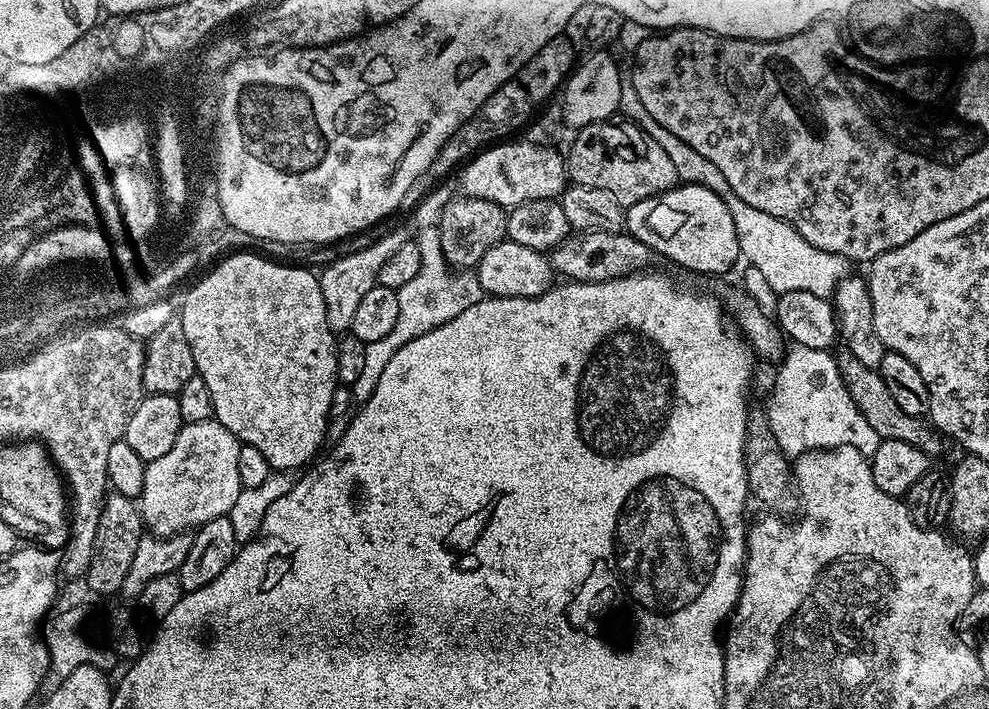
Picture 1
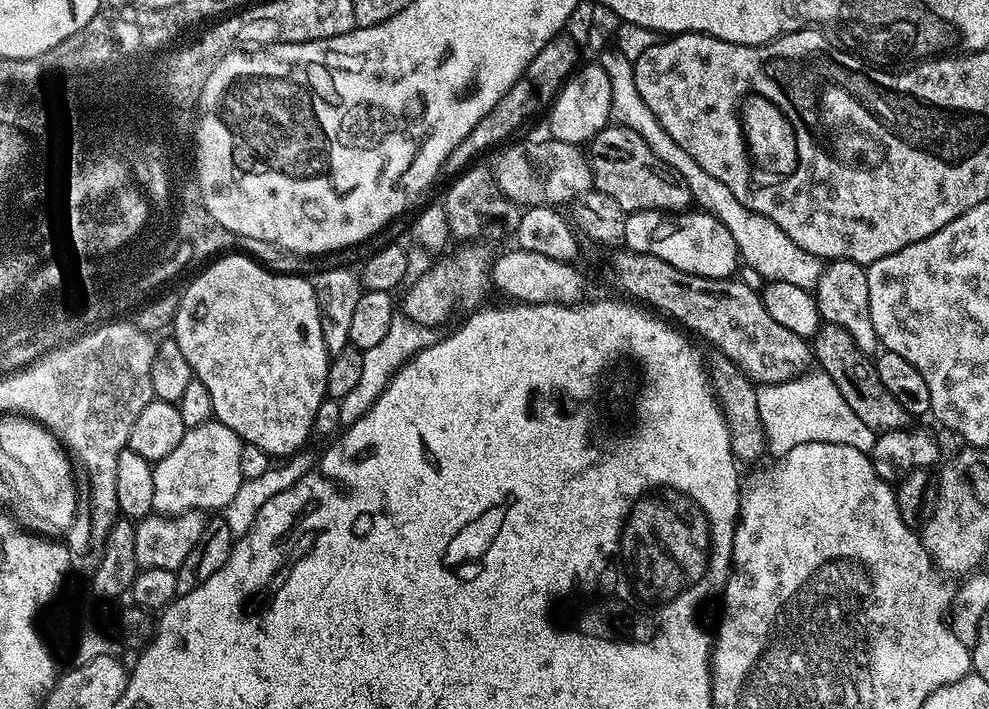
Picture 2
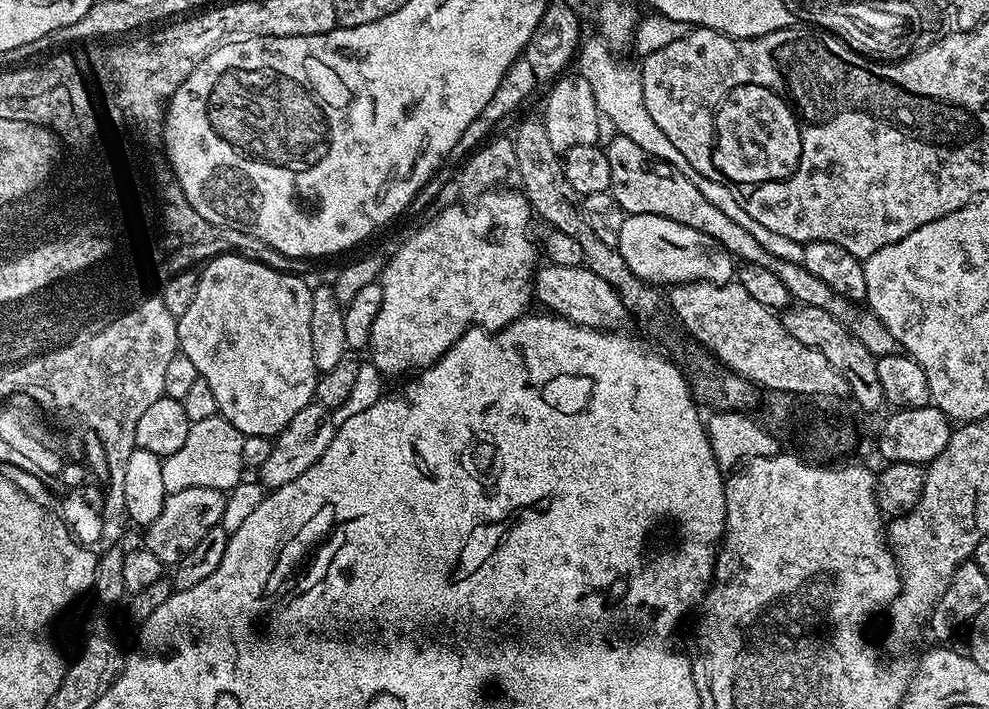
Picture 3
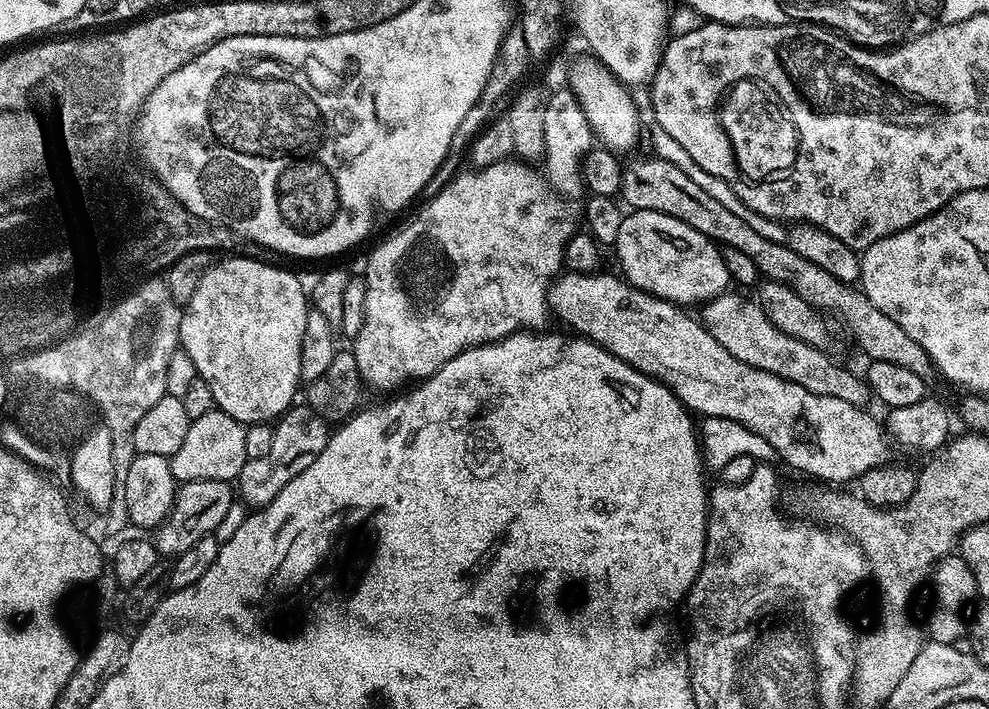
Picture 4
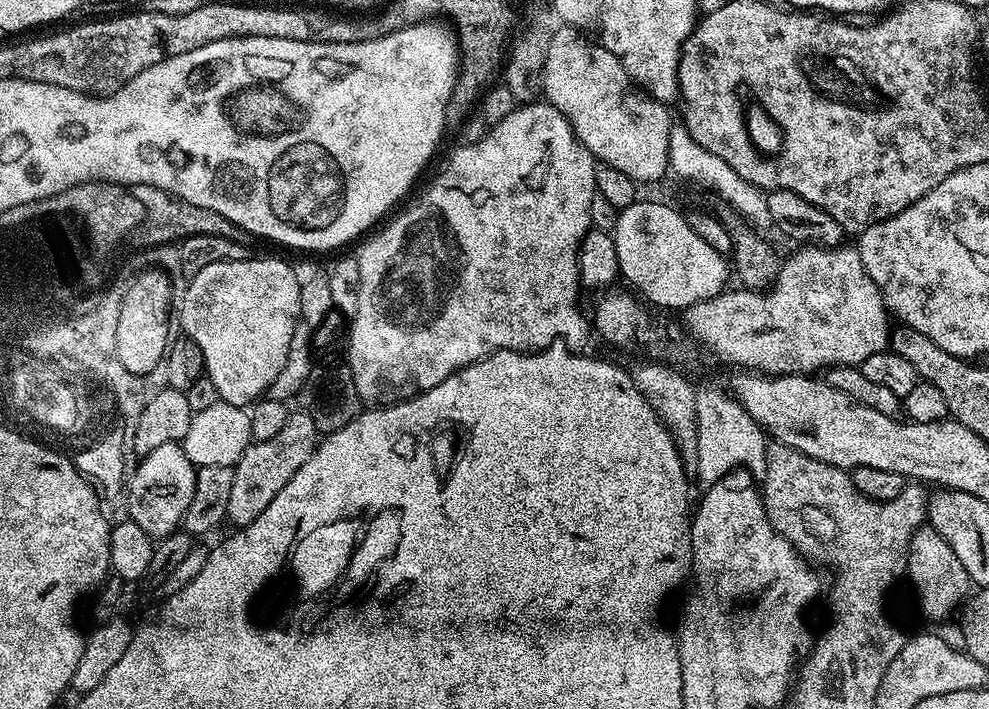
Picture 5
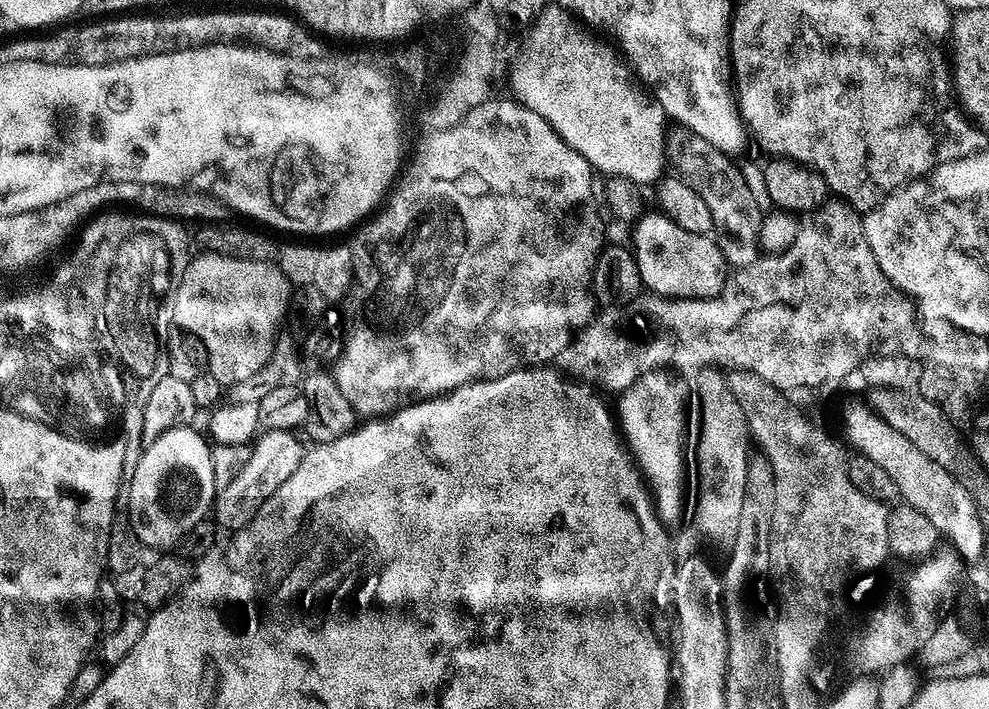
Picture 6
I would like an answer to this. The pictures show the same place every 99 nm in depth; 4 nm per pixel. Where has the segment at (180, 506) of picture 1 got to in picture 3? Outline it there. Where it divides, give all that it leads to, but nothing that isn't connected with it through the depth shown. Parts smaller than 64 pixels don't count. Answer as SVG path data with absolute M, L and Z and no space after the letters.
M219 414L214 418L206 418L206 422L191 425L182 450L178 450L178 454L163 457L162 484L168 493L194 486L208 486L227 493L241 483L246 472L242 462L244 438L232 423Z

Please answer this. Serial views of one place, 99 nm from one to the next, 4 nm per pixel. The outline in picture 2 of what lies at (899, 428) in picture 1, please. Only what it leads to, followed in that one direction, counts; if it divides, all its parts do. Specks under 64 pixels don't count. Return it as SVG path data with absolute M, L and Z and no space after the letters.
M824 324L816 335L811 337L810 347L819 371L825 372L833 379L834 385L838 386L838 391L845 398L847 405L875 433L893 432L909 423L908 412L902 410L894 394L890 394L886 386L882 386L882 378L878 378L873 357L863 352L854 342L854 338L850 338L850 334L842 330L842 326Z

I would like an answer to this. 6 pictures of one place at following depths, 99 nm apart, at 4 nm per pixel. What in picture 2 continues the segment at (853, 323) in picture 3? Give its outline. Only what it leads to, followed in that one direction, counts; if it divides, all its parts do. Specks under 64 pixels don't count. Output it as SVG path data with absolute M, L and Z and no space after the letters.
M619 126L603 128L590 141L590 159L593 185L614 198L624 213L657 211L675 214L685 211L693 203L692 191L671 168L656 159L650 146L646 146L634 130Z

